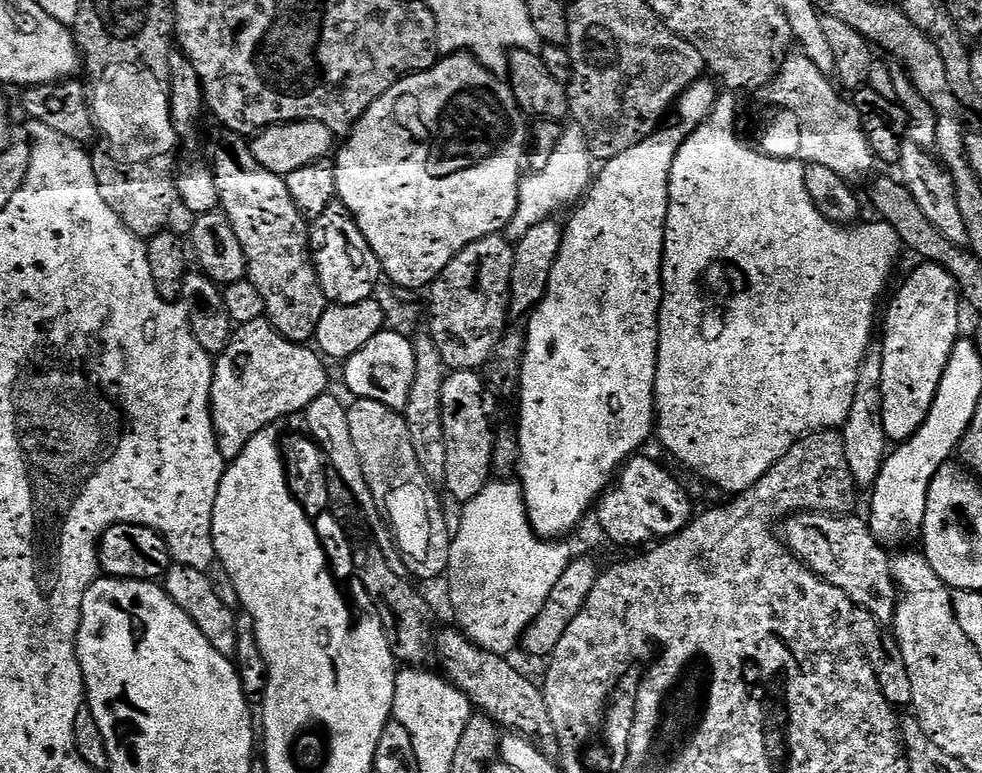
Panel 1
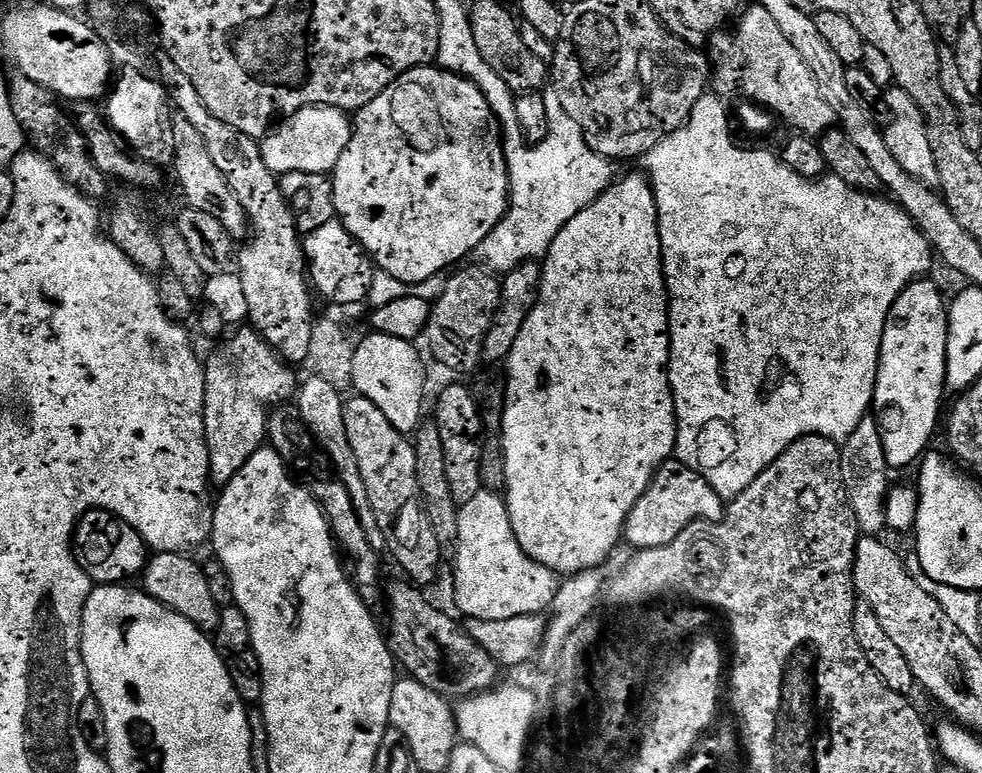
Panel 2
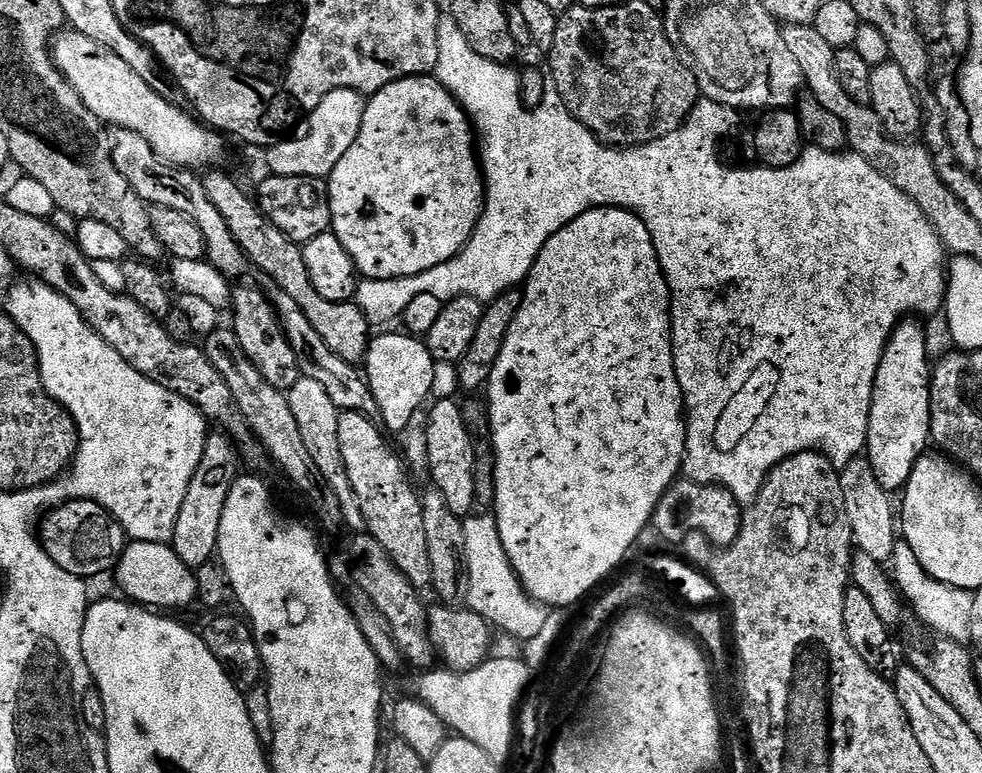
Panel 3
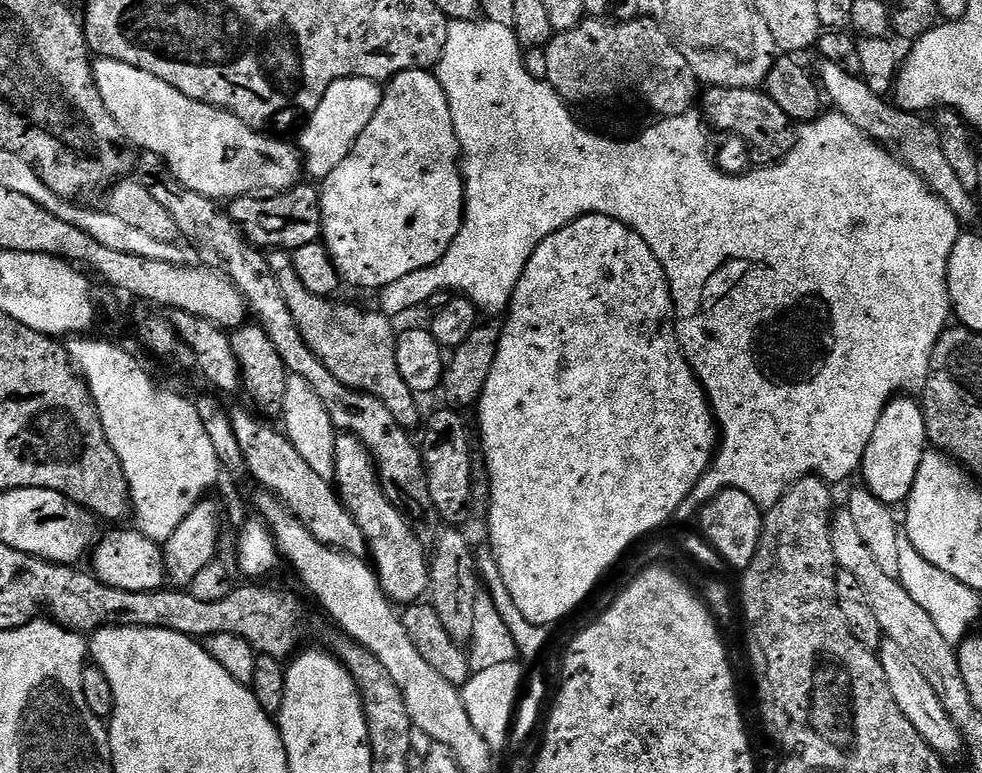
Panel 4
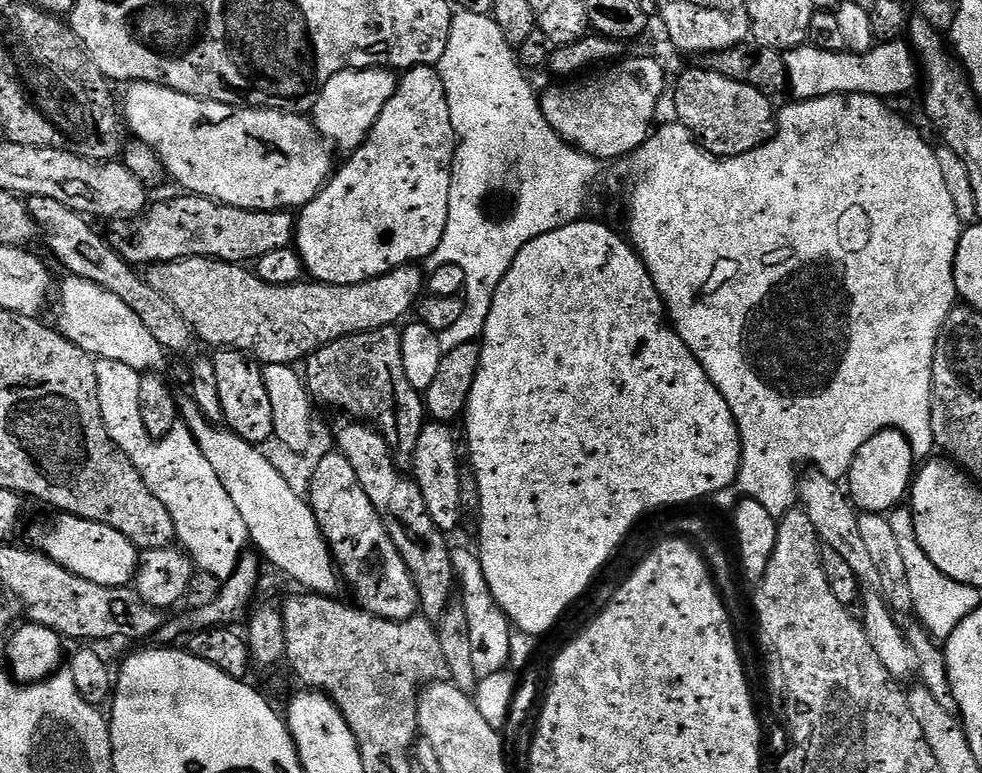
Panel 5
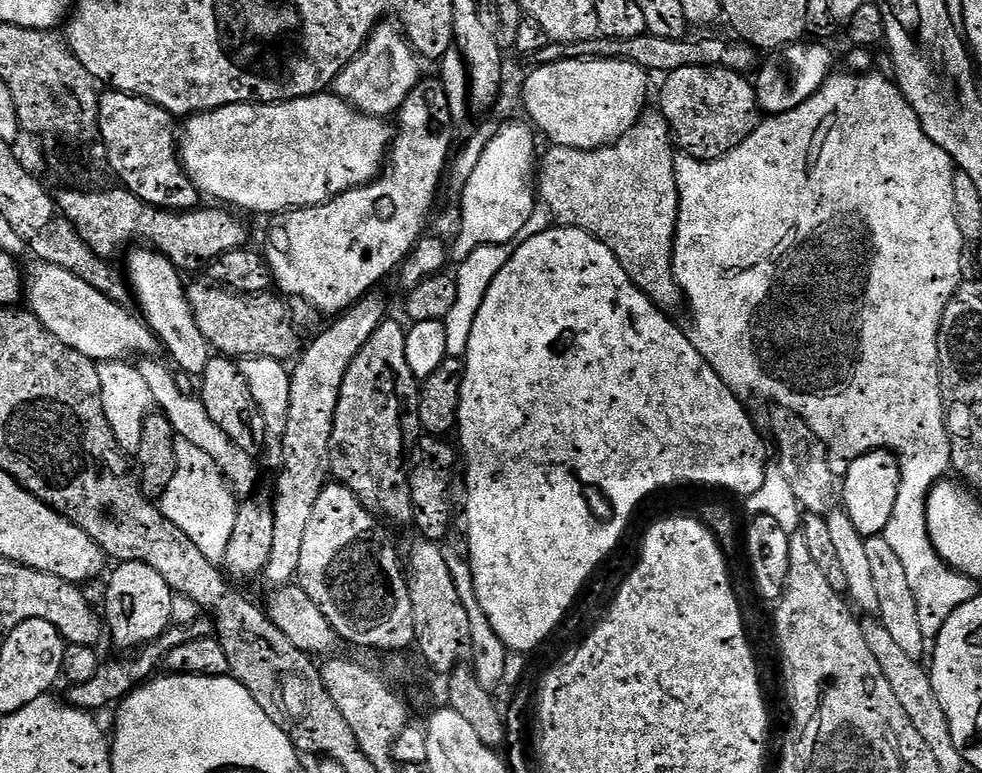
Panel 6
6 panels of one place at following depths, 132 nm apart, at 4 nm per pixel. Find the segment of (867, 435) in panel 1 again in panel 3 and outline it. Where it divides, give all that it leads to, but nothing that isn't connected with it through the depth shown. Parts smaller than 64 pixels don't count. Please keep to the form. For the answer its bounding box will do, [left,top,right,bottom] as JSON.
[839,455,898,565]

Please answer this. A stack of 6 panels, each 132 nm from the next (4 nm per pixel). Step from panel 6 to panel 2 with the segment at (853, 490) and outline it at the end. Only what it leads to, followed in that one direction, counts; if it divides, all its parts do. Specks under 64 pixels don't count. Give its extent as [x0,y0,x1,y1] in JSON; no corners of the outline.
[871,278,948,469]

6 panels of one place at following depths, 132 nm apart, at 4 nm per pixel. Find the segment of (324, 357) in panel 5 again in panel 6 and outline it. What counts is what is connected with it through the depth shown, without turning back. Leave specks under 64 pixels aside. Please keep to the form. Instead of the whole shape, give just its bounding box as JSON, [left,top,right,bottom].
[330,318,422,524]

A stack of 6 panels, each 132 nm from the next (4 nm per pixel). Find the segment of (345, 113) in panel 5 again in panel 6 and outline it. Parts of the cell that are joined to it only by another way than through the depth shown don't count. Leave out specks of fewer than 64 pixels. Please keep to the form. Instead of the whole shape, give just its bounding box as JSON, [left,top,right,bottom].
[334,27,422,118]

